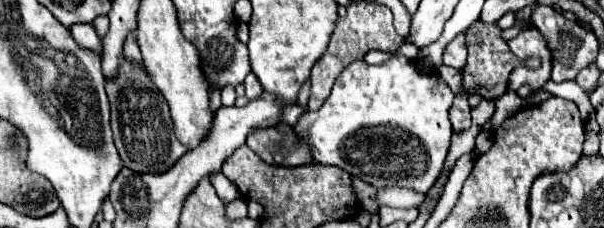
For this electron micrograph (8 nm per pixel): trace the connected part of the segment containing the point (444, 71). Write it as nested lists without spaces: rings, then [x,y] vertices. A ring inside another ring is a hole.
[[[441,63],[437,67],[437,71],[447,81],[447,85],[453,89],[453,93],[459,93],[459,85],[461,85],[461,73],[459,73],[459,69],[453,69],[453,67]]]

